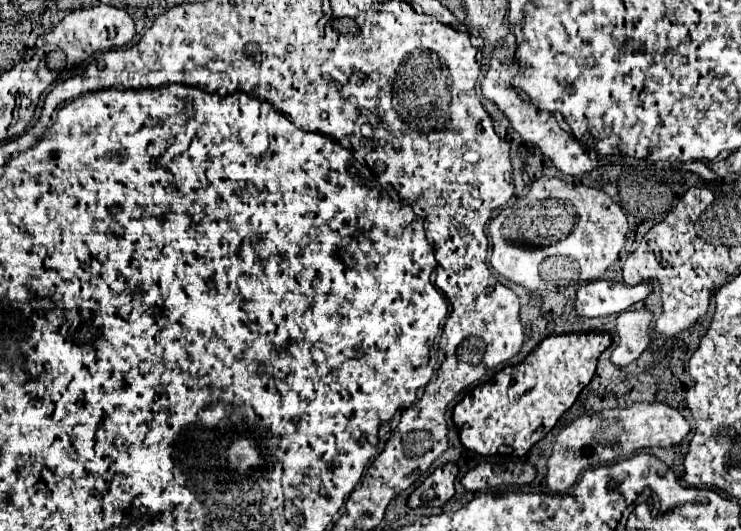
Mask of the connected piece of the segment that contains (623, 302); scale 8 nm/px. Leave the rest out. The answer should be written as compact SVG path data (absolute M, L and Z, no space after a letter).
M596 280L578 288L576 312L580 316L608 316L628 310L632 304L644 300L652 292L652 284L624 286L610 280Z

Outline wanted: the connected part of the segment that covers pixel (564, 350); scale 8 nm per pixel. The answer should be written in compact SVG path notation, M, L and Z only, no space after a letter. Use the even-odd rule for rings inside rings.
M604 332L552 334L544 338L524 362L502 368L492 380L474 388L456 404L452 418L460 432L460 442L482 456L496 454L502 444L512 446L514 456L524 456L574 404L582 388L592 380L598 356L610 344L612 336Z

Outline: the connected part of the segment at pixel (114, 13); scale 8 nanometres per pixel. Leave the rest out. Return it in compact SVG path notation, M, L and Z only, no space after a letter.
M106 4L88 8L88 10L76 10L76 12L72 12L62 22L58 22L58 26L54 26L52 32L66 34L66 36L62 36L62 40L58 38L56 48L62 48L66 52L68 60L74 60L74 64L82 64L92 54L114 48L112 38L110 38L110 28L116 28L116 46L128 44L134 38L134 34L136 34L136 30L134 30L134 18L126 10L112 8L112 6L106 6Z

